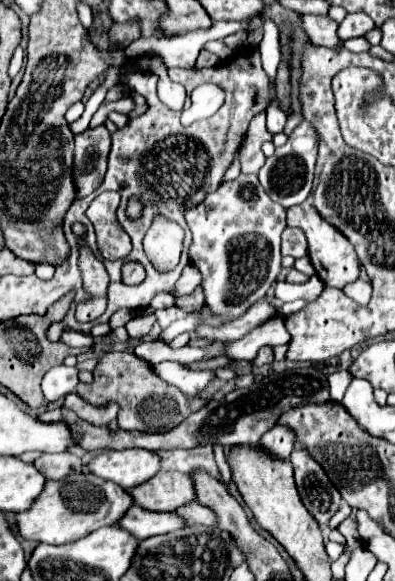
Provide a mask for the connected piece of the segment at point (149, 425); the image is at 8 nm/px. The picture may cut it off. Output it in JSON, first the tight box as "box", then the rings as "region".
{"box":[79,352,209,434],"region":[[[109,352],[99,358],[99,364],[93,370],[93,384],[79,384],[79,396],[91,402],[93,396],[113,398],[119,404],[119,428],[121,430],[137,430],[147,434],[163,434],[173,426],[179,426],[189,414],[201,410],[209,404],[205,398],[189,398],[179,388],[163,382],[155,376],[151,366],[137,358],[131,352]]]}

